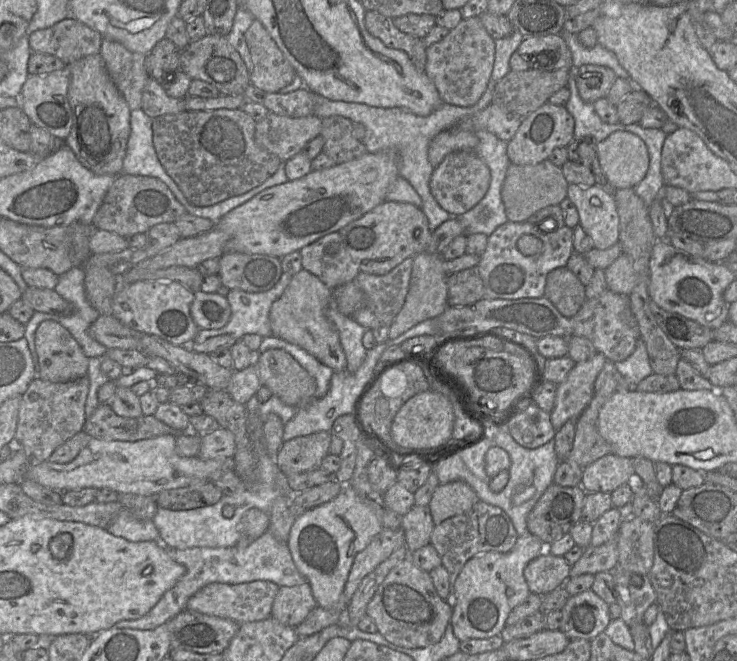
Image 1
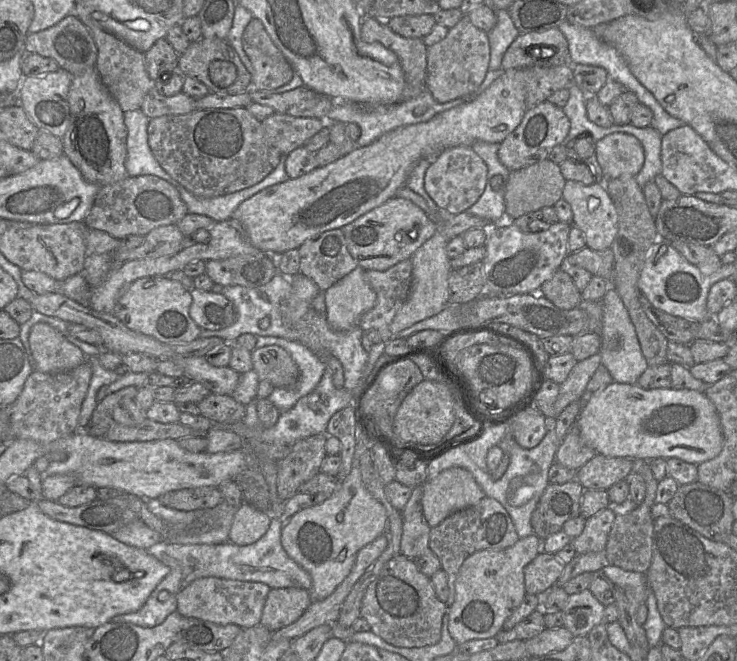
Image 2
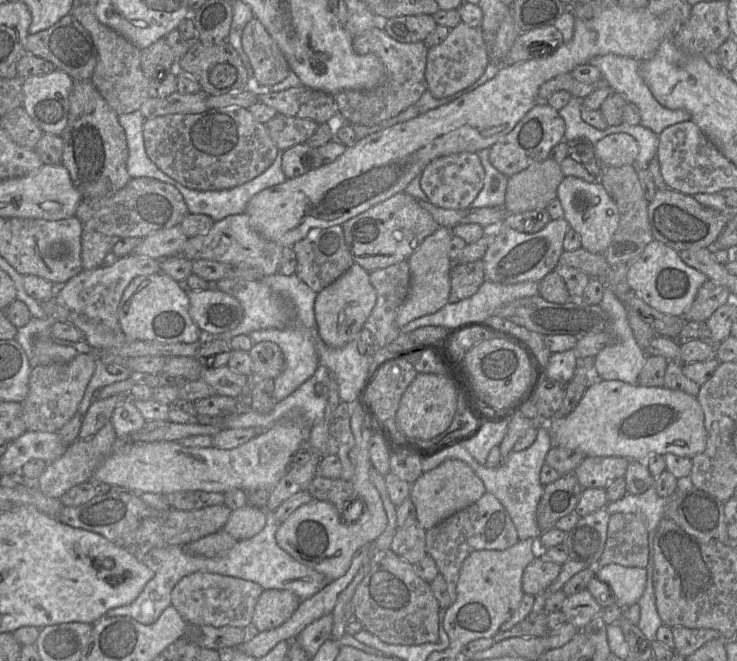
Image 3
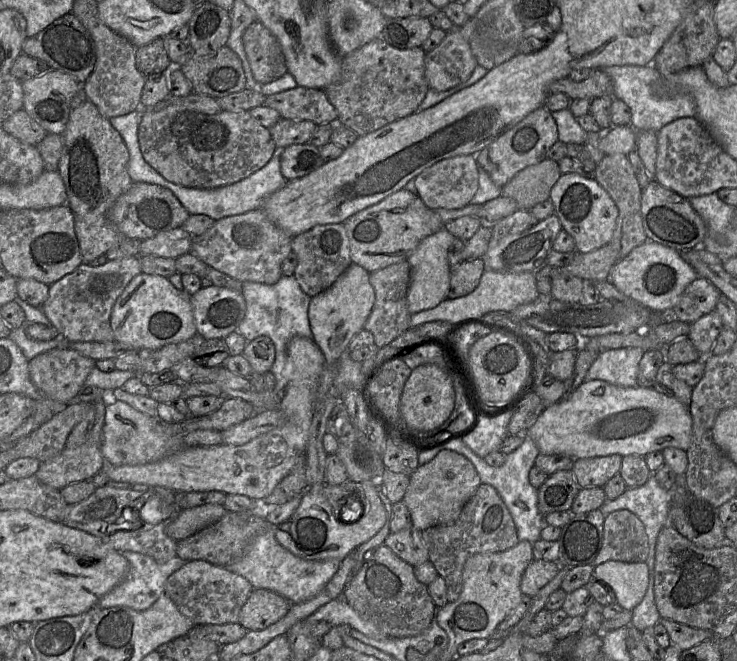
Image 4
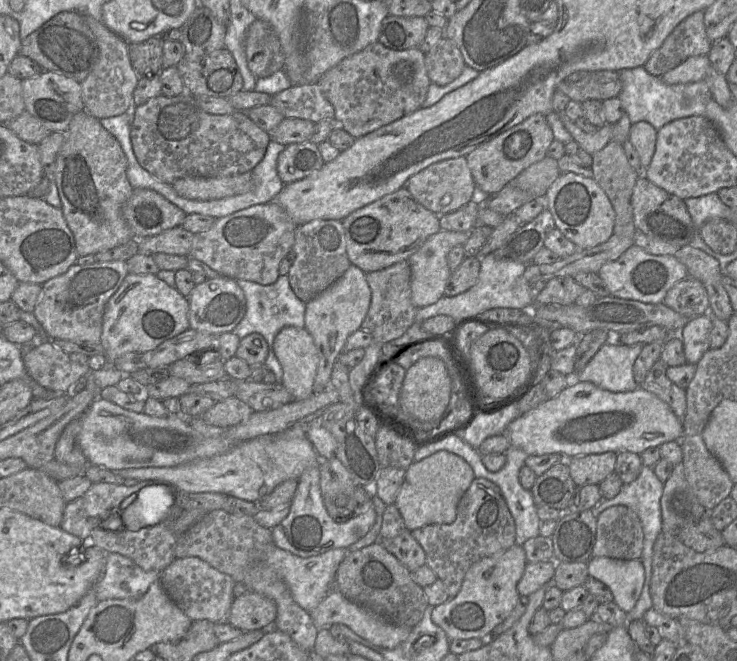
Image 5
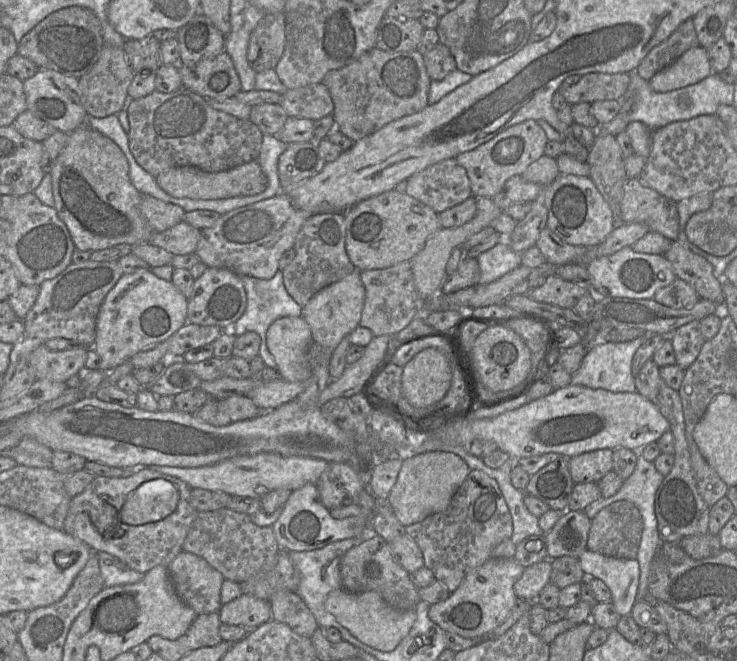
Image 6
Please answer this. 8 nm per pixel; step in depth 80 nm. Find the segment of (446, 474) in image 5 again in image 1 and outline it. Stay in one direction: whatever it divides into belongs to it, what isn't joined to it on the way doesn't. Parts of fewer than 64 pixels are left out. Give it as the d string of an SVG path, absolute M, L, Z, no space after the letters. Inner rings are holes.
M464 481L439 484L429 502L435 525L471 509L479 500L473 488Z

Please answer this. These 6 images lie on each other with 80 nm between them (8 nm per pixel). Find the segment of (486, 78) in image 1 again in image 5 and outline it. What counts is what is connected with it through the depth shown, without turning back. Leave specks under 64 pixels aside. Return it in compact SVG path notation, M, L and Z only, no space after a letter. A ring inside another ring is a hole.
M445 36L425 53L425 65L430 81L439 86L455 80L466 67L455 42Z

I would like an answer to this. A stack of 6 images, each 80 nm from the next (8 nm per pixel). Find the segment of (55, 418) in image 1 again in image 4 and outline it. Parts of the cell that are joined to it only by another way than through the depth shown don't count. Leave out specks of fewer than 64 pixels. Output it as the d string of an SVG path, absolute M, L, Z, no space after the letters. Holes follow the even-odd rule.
M67 346L45 351L28 361L30 380L43 393L43 398L35 401L32 413L37 428L72 403L72 399L79 393L94 367L95 361Z

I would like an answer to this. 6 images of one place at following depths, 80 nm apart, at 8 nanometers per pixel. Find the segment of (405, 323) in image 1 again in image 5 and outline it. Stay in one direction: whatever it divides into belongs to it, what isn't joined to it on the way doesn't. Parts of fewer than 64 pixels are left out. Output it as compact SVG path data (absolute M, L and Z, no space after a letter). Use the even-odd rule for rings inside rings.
M440 230L431 235L424 244L407 260L411 270L411 301L417 308L423 308L437 302L444 296L451 271L447 263L450 250L458 245L464 245L470 237L469 232Z

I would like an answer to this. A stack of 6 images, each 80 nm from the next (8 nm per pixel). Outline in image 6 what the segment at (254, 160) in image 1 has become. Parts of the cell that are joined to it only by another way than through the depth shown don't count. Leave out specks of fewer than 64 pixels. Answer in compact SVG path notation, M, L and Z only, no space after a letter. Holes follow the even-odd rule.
M181 86L169 93L154 90L130 101L129 149L136 162L153 177L175 167L190 166L220 172L257 160L264 133L249 119L213 108L206 98Z

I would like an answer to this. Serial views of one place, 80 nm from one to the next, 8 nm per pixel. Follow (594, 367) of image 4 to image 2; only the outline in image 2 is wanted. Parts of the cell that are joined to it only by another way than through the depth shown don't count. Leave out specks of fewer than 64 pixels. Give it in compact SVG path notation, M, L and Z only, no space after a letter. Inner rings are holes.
M610 286L602 298L602 329L601 329L601 365L609 371L615 382L636 384L638 378L649 366L642 354L635 328L629 314L616 290Z

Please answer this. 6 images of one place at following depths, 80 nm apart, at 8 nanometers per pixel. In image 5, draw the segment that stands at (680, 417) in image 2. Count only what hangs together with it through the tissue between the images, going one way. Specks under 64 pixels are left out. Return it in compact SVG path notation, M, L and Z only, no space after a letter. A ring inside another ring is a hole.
M574 380L556 397L515 418L501 435L509 440L511 447L523 450L528 456L559 454L572 458L604 452L633 452L640 455L650 447L659 447L670 441L677 441L681 446L683 431L682 422L670 406L640 387L629 392L610 392L593 383Z

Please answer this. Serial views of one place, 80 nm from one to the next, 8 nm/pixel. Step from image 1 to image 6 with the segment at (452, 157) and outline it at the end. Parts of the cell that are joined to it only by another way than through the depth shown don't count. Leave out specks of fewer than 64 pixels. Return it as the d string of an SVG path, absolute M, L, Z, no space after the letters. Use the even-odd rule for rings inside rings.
M454 158L412 175L407 179L405 192L438 214L472 196L467 172Z

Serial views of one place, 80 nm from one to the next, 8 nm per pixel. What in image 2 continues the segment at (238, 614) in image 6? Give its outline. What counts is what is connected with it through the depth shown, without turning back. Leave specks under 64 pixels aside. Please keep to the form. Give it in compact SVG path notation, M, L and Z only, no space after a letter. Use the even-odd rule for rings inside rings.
M272 588L266 598L260 624L276 631L297 621L312 603L309 590Z

